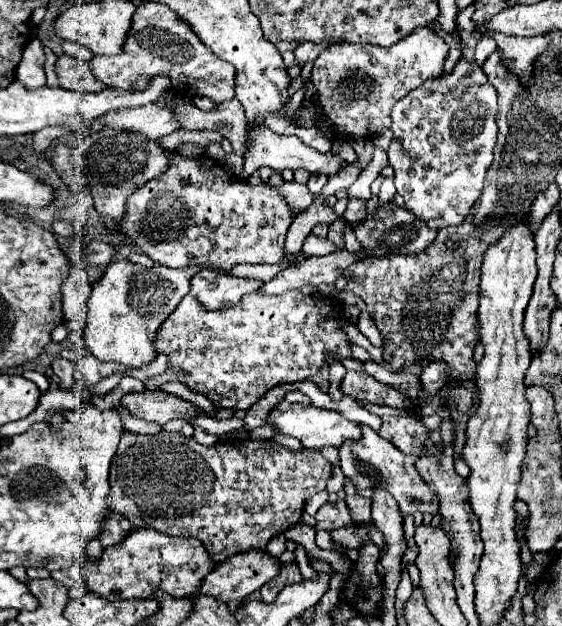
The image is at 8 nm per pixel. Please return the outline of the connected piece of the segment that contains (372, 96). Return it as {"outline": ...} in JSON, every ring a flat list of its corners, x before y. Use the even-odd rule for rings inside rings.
{"outline":[[417,27,411,35,387,49,367,43,335,43,315,59,311,83,317,89,327,119,337,127,337,133,371,139,379,131,389,129,389,113,395,101,403,99,427,79,443,75,447,53,447,43,429,27]]}

